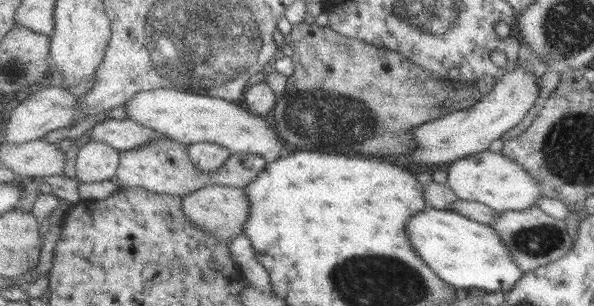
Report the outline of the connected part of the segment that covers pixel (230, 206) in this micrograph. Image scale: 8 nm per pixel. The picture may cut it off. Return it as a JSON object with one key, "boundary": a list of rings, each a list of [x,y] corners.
{"boundary":[[[216,184],[194,191],[183,197],[182,210],[195,226],[222,242],[232,242],[243,234],[249,217],[250,201],[243,188]]]}

